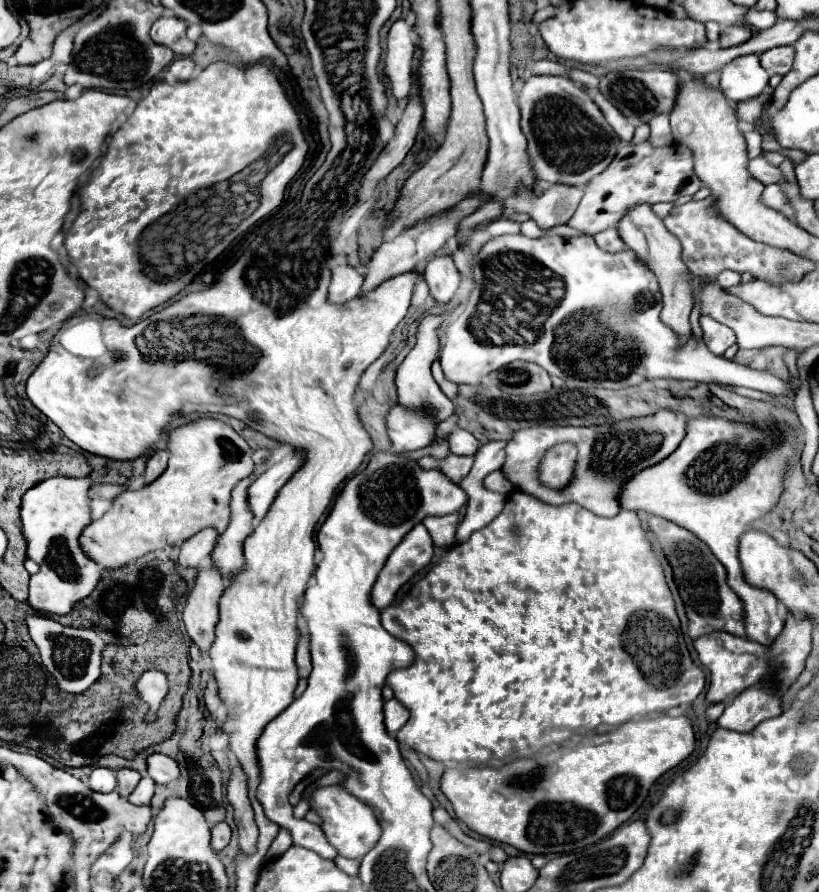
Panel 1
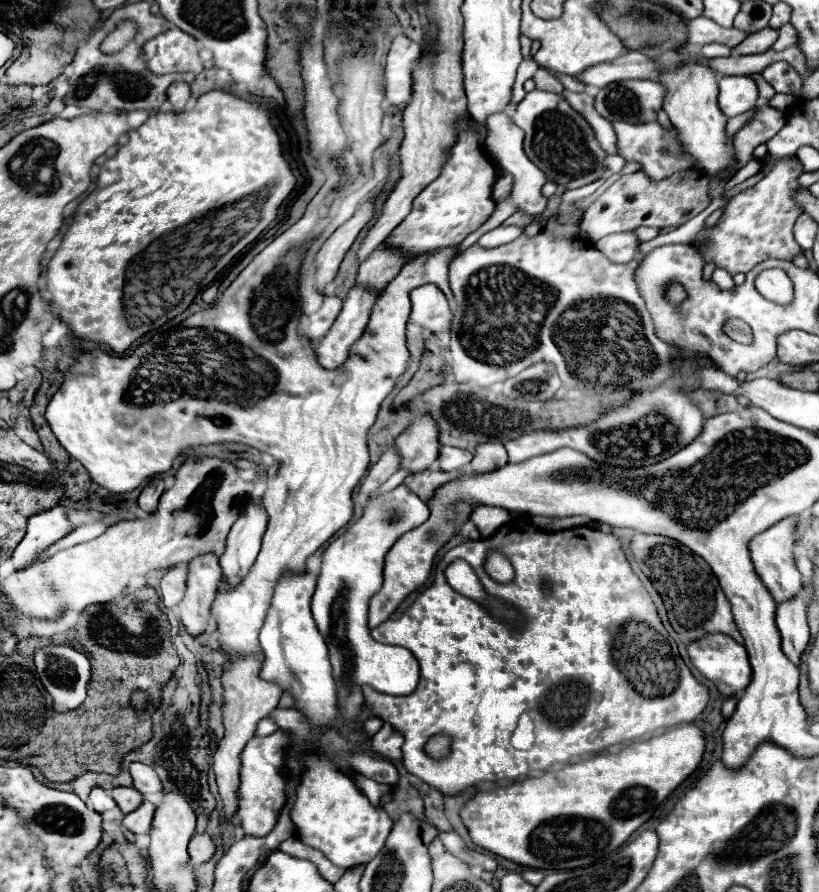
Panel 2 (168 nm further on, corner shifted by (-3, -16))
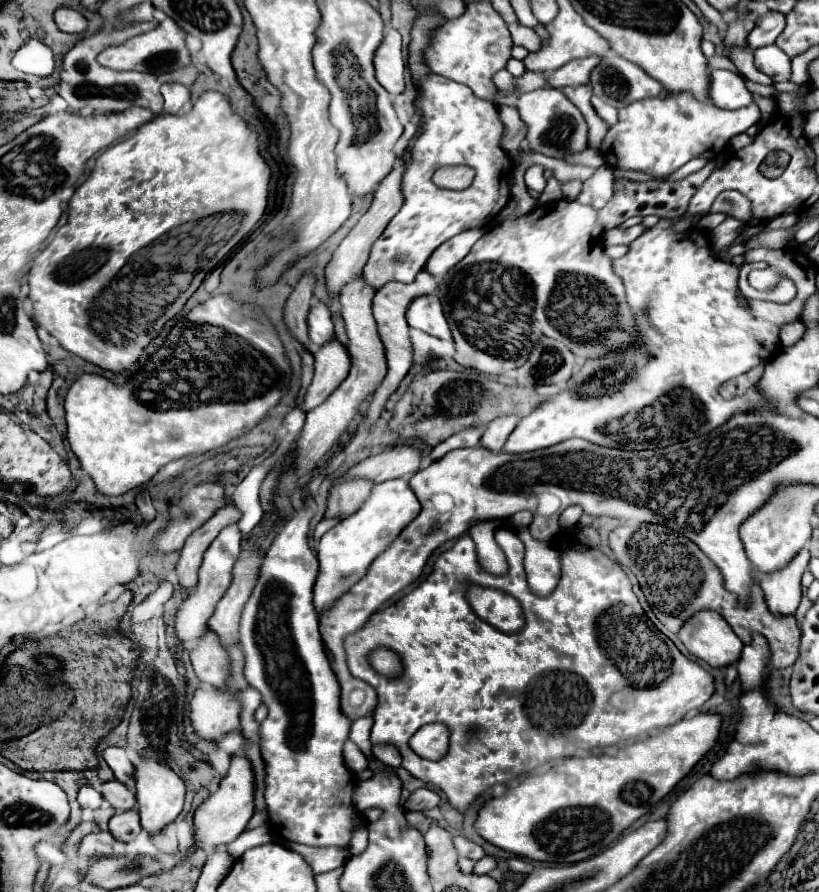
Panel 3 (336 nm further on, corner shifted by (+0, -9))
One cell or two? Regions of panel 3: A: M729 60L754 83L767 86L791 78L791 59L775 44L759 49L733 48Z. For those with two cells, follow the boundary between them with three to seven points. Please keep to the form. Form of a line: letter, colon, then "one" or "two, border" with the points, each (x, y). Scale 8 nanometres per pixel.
A: two, border (752, 49), (754, 65), (774, 82)

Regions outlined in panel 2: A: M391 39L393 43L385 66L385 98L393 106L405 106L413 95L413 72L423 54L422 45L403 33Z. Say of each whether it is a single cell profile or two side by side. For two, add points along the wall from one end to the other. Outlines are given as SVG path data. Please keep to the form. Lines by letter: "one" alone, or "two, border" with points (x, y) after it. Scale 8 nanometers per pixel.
A: one

